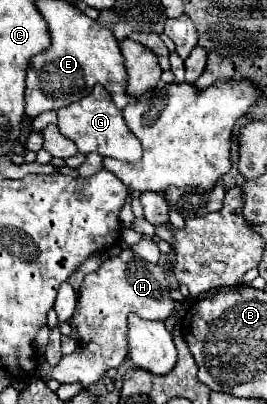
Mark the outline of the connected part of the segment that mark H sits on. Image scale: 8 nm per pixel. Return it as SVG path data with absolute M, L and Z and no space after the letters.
M124 249L120 255L110 257L98 271L84 277L74 313L74 325L80 335L78 351L64 355L56 367L40 363L40 375L48 375L60 383L82 383L90 387L102 379L104 371L118 367L126 359L126 317L138 313L142 319L166 321L174 311L174 299L170 297L168 273L154 263L140 259L134 251Z

